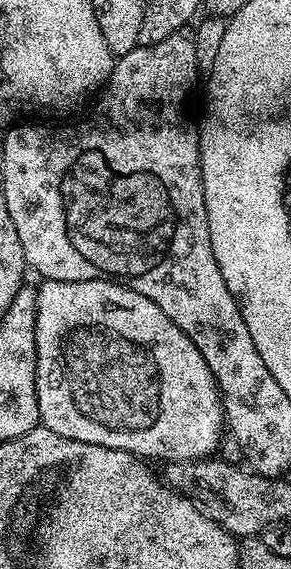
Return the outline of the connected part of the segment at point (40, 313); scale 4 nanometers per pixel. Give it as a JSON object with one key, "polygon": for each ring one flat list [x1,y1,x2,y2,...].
{"polygon":[[44,279,41,284,41,287,38,287,36,291,36,392,38,393,38,413,43,427,58,433,58,437,70,437,74,441,86,441,90,445,102,445,115,451,129,451,131,455,143,457,145,460,191,461,193,459,206,459,219,448,222,432,225,430,226,424,224,422,224,409,220,406,220,391,216,388,216,378,210,373,198,345,194,345,194,341,190,341,190,337,186,337,186,333,182,333,182,329,178,329,178,325,174,325,174,321,170,321,170,317,166,317,166,313,162,313,162,309,158,304,146,297,142,297,142,293,132,291,124,284,111,279,95,279,94,281,54,281,53,279]]}

